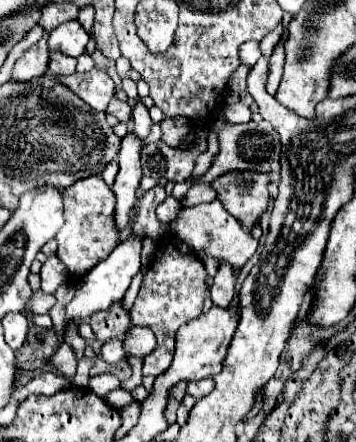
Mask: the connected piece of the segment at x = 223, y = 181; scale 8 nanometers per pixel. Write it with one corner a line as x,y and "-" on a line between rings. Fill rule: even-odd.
233,171
221,175
213,181
217,197
223,207
235,215
245,229
251,229
253,223
261,217
269,203
269,177
255,171

